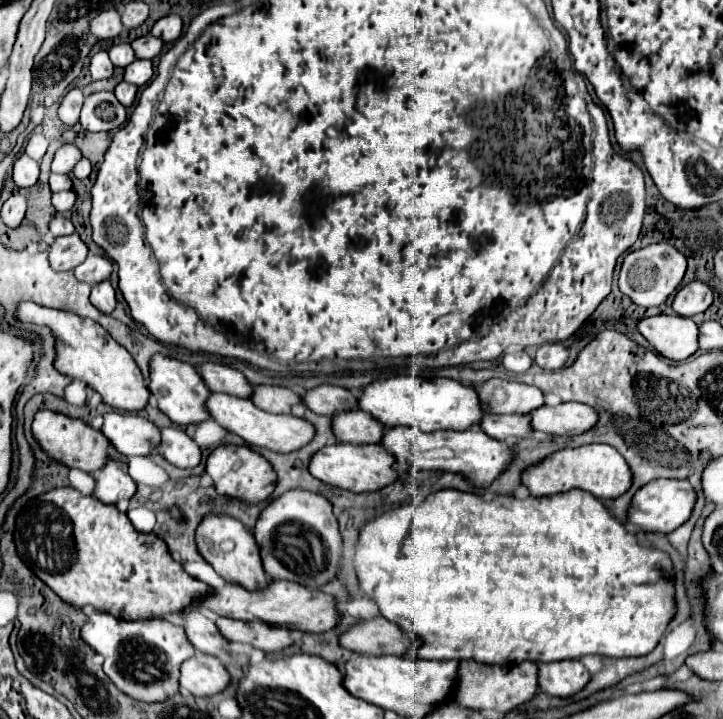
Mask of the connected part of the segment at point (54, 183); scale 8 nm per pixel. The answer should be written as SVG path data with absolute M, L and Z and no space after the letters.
M50 174L50 188L52 192L62 192L72 188L72 180L66 174Z

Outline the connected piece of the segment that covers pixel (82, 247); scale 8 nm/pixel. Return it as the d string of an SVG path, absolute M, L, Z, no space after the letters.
M78 234L56 238L50 246L50 266L58 272L74 270L80 262L84 262L88 254L86 244L80 240Z

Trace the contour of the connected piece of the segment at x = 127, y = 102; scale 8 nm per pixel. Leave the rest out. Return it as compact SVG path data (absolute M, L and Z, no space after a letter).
M120 82L116 88L114 88L114 94L116 94L116 98L126 106L126 108L130 108L132 106L132 102L134 102L134 98L136 98L136 86L132 86L132 84L128 84L128 82Z

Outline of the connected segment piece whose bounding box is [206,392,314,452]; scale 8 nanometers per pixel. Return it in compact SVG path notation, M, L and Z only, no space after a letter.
M210 392L206 400L206 410L208 414L228 432L238 434L240 438L246 440L250 446L262 446L274 452L292 452L304 446L304 442L310 442L314 436L314 426L306 422L304 418L296 418L292 414L272 414L256 408L248 398L238 398L232 394L220 394L220 392Z

